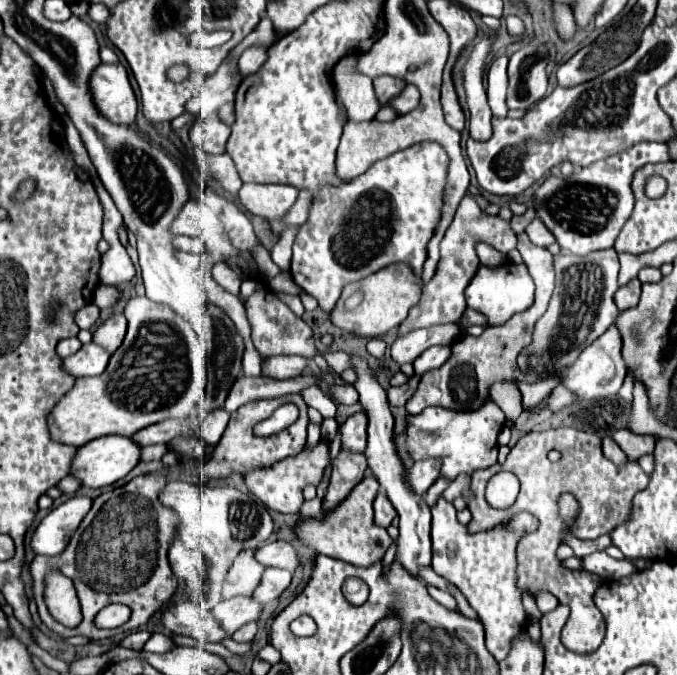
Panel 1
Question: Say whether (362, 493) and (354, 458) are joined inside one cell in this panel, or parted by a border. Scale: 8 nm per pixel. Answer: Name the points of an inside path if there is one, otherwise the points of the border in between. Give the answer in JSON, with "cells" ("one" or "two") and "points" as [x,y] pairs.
{"cells":"two","points":[[321,516],[332,513],[350,495],[352,489],[362,479],[365,479],[368,471]]}

